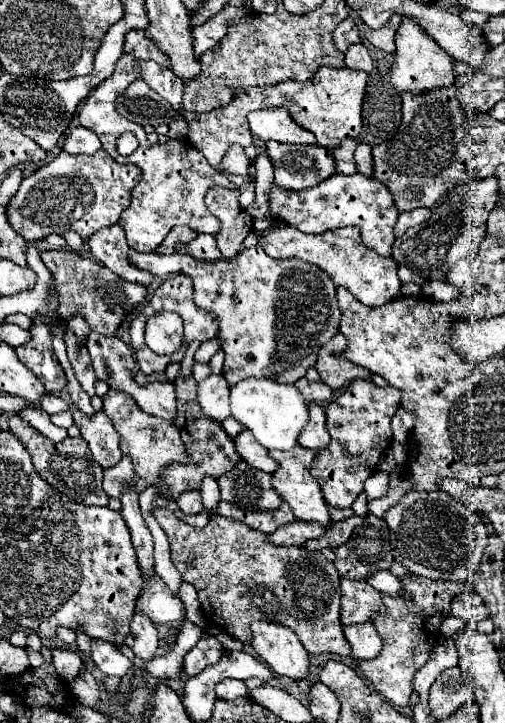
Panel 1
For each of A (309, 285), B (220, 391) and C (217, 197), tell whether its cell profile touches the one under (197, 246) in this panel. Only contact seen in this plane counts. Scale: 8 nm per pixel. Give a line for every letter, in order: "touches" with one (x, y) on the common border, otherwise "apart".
A: touches (205, 260)
B: apart
C: touches (217, 247)

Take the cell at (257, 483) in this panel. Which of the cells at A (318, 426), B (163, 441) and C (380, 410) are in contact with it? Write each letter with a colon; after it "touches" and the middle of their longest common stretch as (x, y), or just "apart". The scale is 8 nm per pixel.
A: apart
B: apart
C: apart

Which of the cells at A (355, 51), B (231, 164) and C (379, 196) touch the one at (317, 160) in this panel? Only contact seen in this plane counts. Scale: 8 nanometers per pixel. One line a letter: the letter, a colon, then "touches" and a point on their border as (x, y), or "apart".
A: apart
B: apart
C: touches (302, 188)

